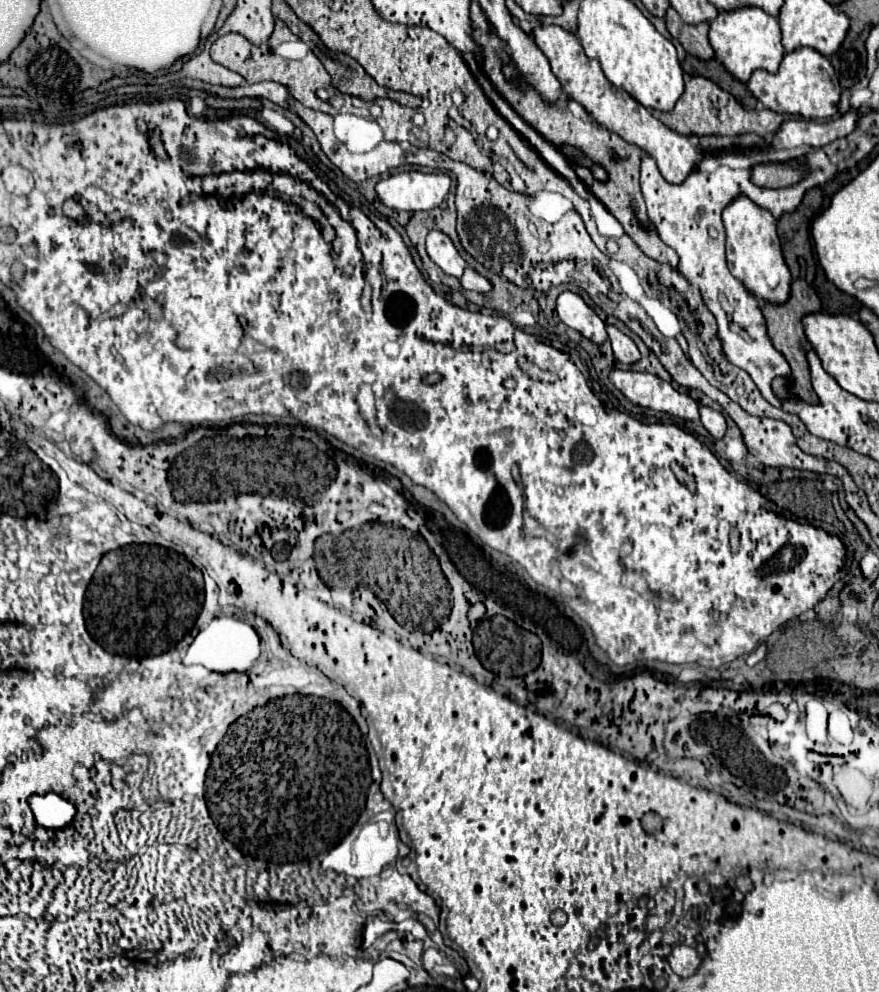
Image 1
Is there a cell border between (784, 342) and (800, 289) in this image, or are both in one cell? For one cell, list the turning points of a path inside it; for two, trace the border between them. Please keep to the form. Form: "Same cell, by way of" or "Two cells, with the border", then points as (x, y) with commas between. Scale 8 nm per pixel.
Same cell, by way of (786, 316)

